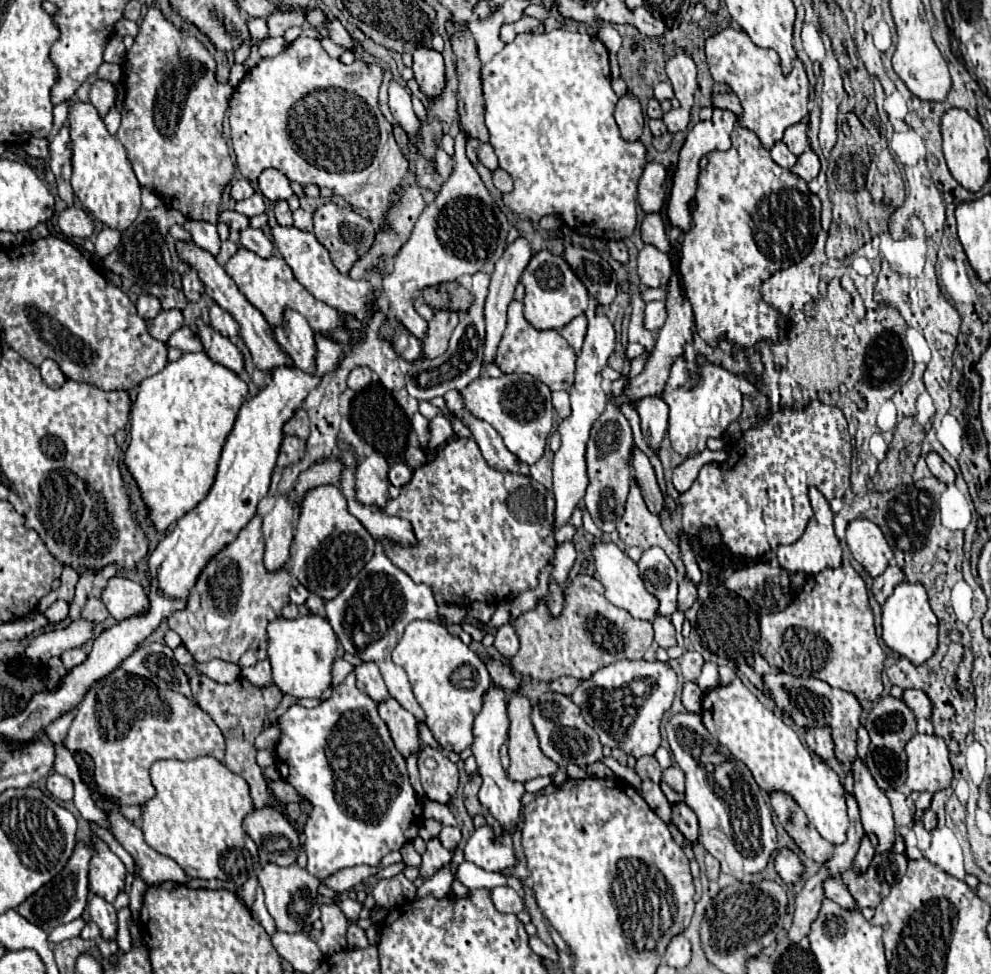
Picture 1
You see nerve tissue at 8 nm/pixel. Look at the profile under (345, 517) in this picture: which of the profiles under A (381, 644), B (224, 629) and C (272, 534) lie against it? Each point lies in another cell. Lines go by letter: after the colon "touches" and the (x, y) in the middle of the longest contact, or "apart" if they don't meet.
A: touches (354, 575)
B: touches (293, 575)
C: touches (292, 536)

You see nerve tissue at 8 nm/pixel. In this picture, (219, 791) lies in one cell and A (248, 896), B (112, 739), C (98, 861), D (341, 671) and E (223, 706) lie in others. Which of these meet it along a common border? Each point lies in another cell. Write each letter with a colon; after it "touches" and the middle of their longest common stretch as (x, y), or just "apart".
A: touches (247, 880)
B: touches (177, 759)
C: apart
D: apart
E: touches (244, 780)

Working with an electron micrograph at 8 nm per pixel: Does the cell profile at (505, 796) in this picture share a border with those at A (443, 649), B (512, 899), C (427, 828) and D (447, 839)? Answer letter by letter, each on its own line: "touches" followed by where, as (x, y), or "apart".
A: touches (477, 714)
B: apart
C: apart
D: apart

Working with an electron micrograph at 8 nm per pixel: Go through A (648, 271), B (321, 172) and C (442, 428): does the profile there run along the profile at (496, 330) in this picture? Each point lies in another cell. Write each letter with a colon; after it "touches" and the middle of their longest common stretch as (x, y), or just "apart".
A: apart
B: apart
C: apart

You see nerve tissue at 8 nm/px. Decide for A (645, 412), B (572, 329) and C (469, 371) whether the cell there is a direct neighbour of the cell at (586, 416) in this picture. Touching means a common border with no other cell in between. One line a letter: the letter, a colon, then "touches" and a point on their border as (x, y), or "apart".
A: apart
B: touches (584, 333)
C: apart

